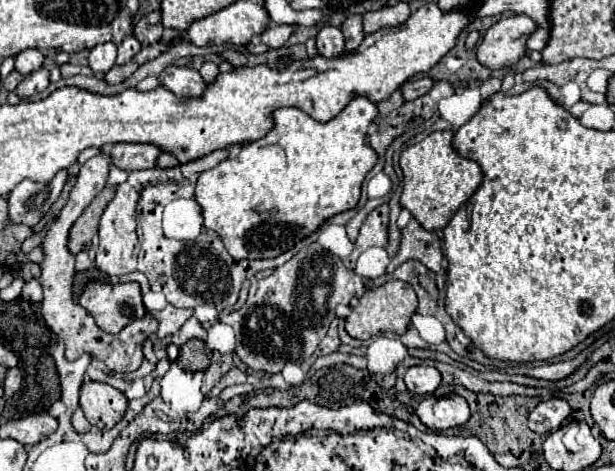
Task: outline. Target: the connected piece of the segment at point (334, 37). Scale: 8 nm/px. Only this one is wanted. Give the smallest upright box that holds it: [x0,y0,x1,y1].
[316,26,344,58]

